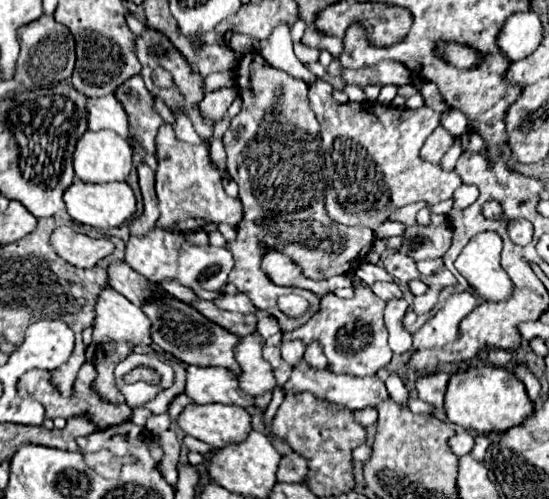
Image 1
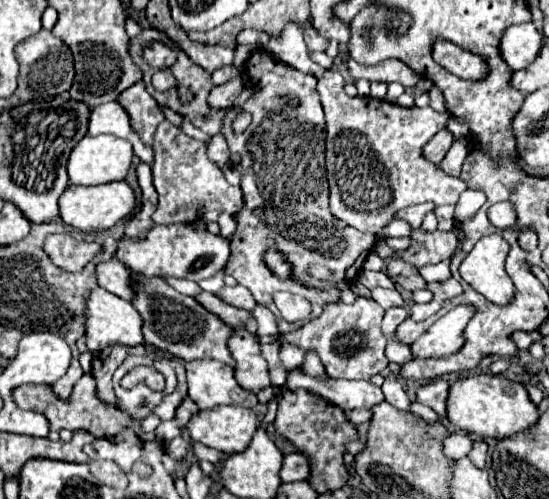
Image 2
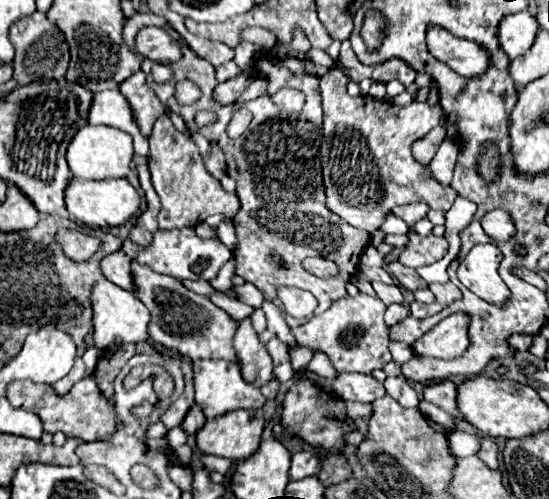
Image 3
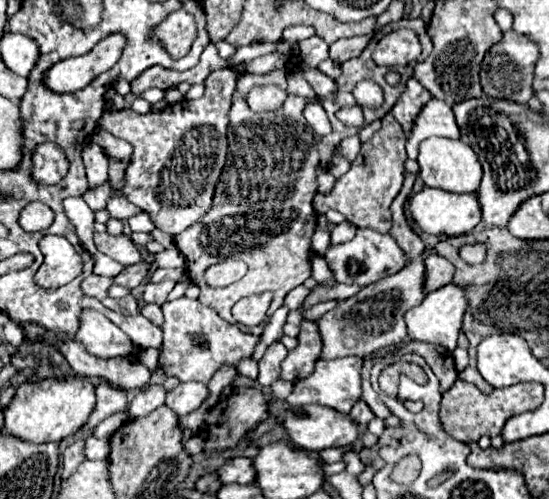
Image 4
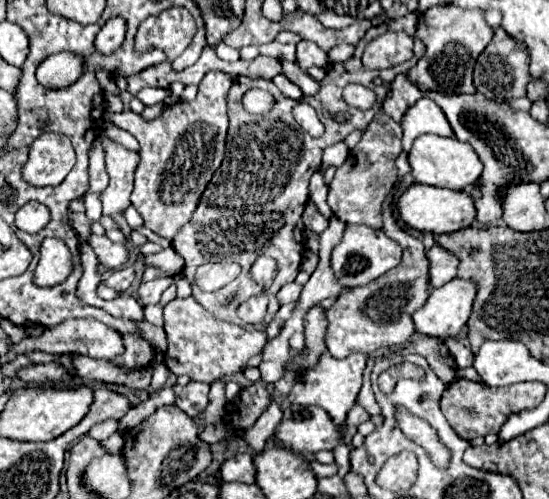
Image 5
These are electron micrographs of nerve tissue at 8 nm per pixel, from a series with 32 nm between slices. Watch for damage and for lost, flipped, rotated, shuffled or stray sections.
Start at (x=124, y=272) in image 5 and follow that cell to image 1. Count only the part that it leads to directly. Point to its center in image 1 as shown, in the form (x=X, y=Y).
(x=402, y=267)

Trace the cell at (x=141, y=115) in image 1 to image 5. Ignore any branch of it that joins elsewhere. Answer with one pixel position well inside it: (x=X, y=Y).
(x=401, y=95)

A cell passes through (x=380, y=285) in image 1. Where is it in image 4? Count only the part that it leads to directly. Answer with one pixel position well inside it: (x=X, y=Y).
(x=156, y=293)

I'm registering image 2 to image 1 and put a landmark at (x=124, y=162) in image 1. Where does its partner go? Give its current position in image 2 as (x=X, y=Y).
(x=121, y=161)

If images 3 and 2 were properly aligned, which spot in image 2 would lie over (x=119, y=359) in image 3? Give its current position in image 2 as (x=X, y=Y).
(x=113, y=360)

